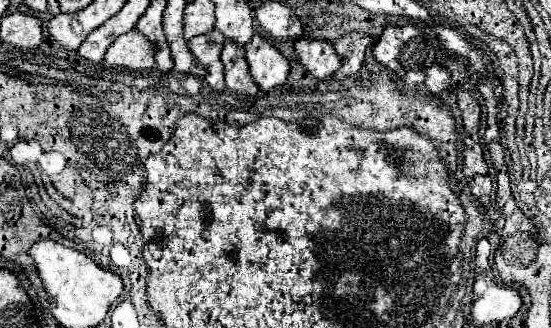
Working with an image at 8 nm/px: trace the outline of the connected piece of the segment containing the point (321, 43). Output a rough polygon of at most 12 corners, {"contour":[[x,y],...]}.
{"contour":[[327,39],[295,41],[297,61],[317,79],[329,79],[341,57]]}

